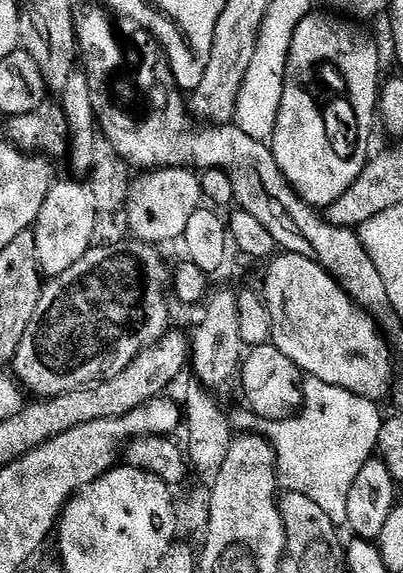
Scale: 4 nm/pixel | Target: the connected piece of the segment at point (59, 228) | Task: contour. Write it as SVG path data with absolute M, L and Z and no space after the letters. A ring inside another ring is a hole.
M57 179L42 202L42 210L34 225L36 233L36 258L45 277L61 276L78 258L92 247L91 236L95 232L96 206L93 189L76 180Z

